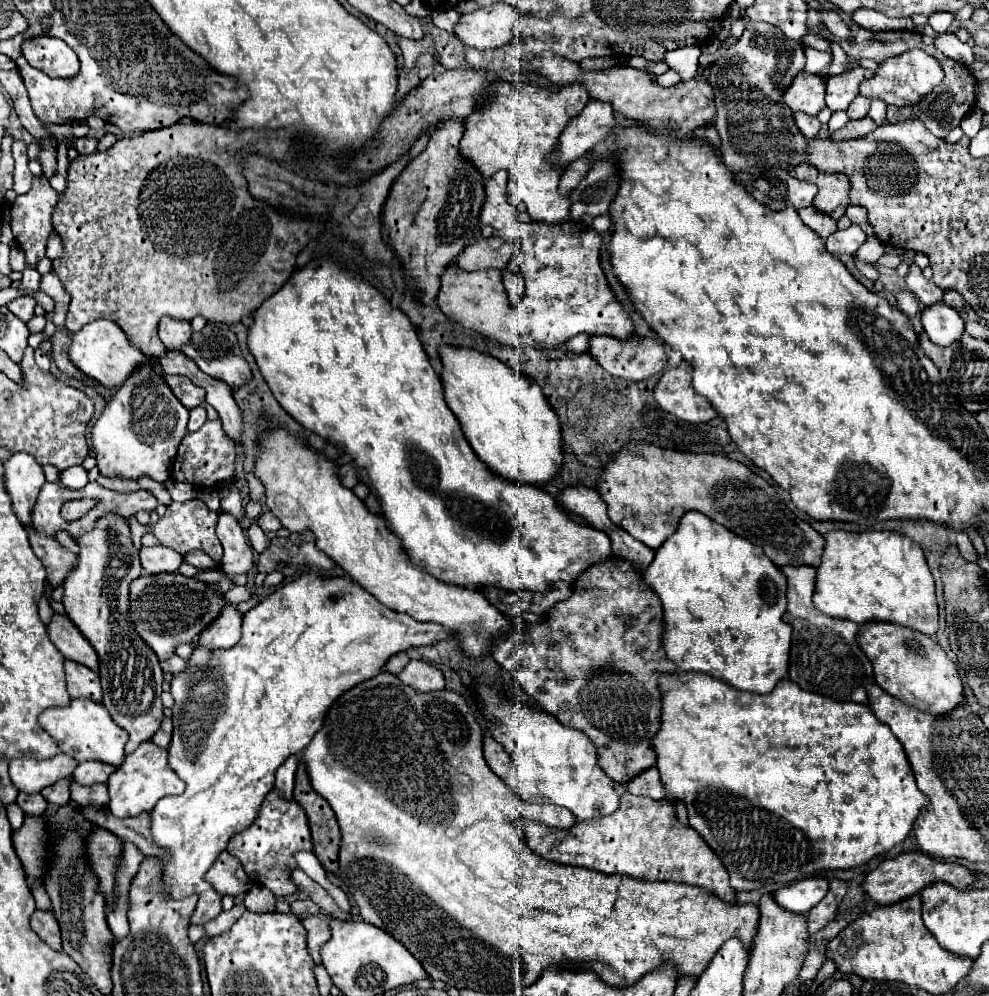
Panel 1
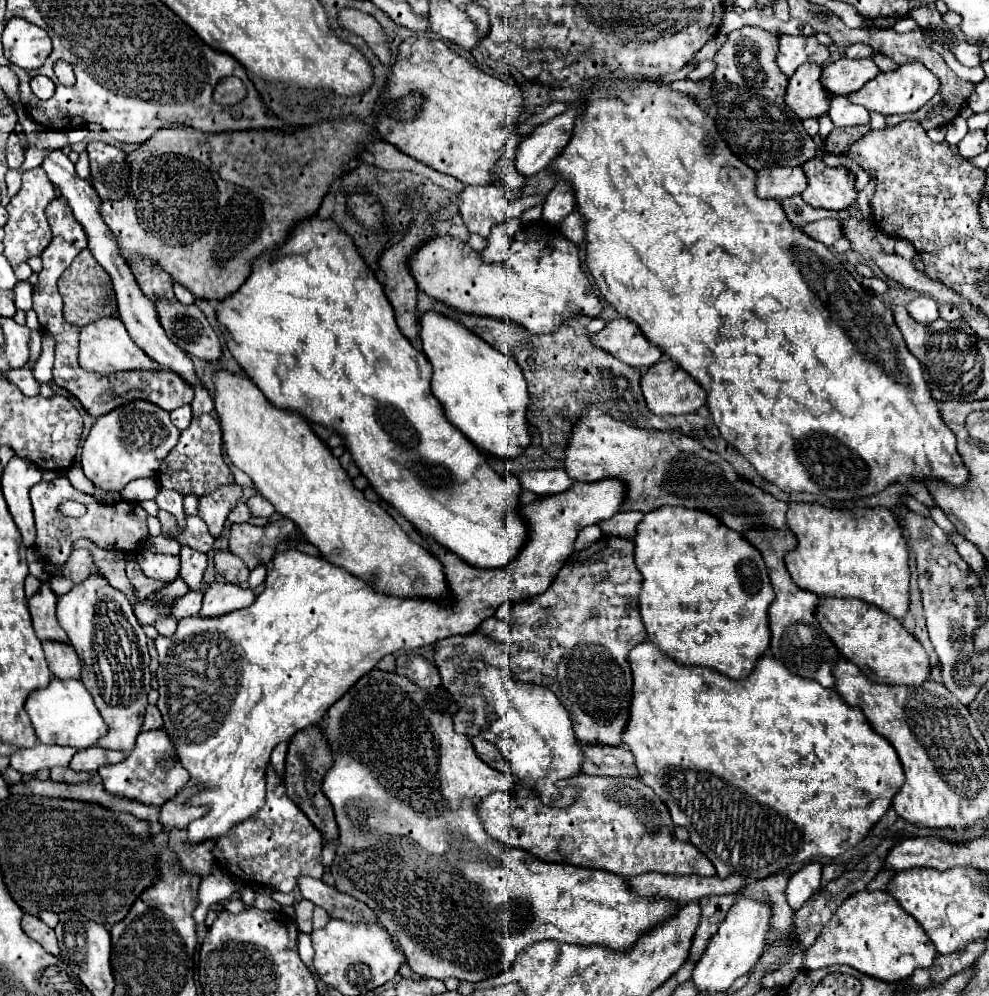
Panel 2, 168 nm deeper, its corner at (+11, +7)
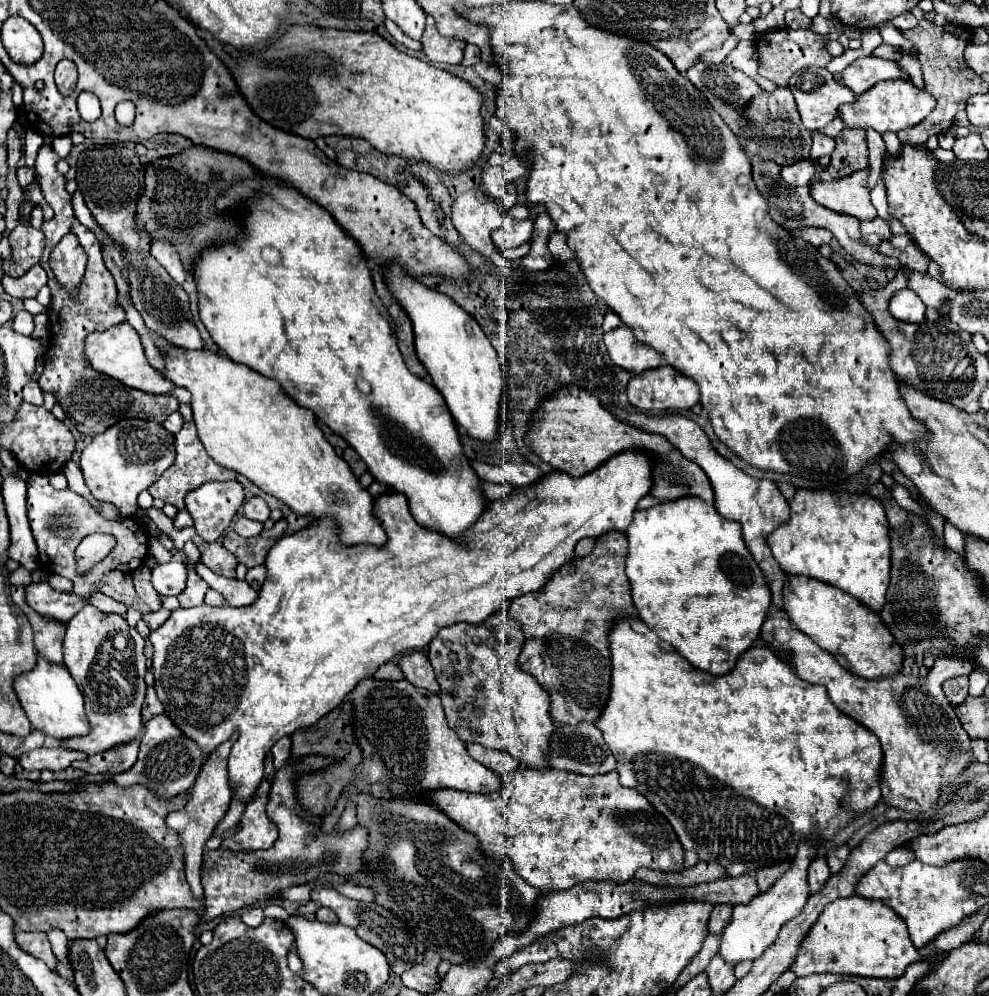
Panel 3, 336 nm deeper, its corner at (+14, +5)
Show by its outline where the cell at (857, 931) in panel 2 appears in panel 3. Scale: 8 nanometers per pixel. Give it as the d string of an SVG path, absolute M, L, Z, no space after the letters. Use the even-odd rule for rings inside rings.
M855 894L835 900L821 912L817 924L809 930L805 944L801 944L801 952L791 970L797 976L839 972L867 978L899 978L909 964L919 960L921 954L911 944L905 922L887 904Z

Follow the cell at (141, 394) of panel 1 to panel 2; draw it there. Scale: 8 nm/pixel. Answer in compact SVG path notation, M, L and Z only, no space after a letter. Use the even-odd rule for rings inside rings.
M132 402L104 414L92 426L82 446L82 470L98 488L106 492L122 492L136 478L156 476L160 462L176 446L180 430L170 422L170 414L150 402Z

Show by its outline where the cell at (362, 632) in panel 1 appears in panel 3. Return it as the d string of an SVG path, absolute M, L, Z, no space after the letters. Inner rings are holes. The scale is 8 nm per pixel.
M625 452L621 456L613 456L613 460L607 460L607 464L603 464L601 468L597 468L597 472L589 472L589 476L581 476L581 478L573 478L573 476L565 476L563 472L551 472L547 474L543 480L539 480L537 484L529 486L529 488L515 488L515 492L503 500L491 500L489 508L485 508L485 516L481 516L481 520L477 520L477 524L473 526L473 548L461 548L461 544L453 544L453 540L449 540L447 536L441 536L439 532L429 532L425 528L421 528L407 506L405 496L401 494L383 494L375 500L375 516L379 518L381 526L385 528L389 540L385 544L385 548L373 548L373 546L341 546L337 542L337 534L335 528L331 524L329 518L325 520L317 520L317 524L311 524L291 536L283 536L267 554L265 566L267 566L267 578L261 586L259 598L257 602L253 602L251 606L243 606L243 608L231 608L231 606L221 606L221 608L213 608L213 606L197 606L197 608L179 608L171 614L171 618L157 630L151 632L149 640L153 644L153 674L155 674L155 692L159 696L159 700L165 706L165 714L173 720L173 724L187 736L191 738L203 752L203 756L207 758L219 744L227 742L235 732L239 732L239 738L235 740L235 744L231 746L231 756L229 756L229 786L233 790L233 798L237 802L249 804L255 790L259 788L261 780L263 780L263 760L265 754L271 750L271 746L283 738L293 734L299 728L307 728L311 724L315 724L321 716L325 716L327 712L331 712L333 708L341 706L347 698L347 694L365 678L371 678L375 674L375 670L389 662L393 656L405 652L405 650L423 650L433 636L439 632L439 628L443 626L453 626L457 622L467 622L467 624L481 624L485 622L491 614L499 612L503 608L505 602L511 602L519 596L531 594L531 592L541 592L543 586L549 582L549 578L557 572L557 568L561 568L561 564L567 564L573 558L573 548L581 538L597 538L605 532L611 530L627 530L627 526L633 520L633 512L637 502L649 494L649 456L645 456L645 452Z

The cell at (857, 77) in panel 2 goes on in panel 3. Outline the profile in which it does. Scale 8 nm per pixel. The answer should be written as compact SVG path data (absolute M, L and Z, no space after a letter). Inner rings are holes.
M877 56L857 58L843 72L833 74L833 80L851 88L857 96L867 92L877 82L893 80L893 78L909 78L909 76L903 74L895 62L889 62L889 60L883 60Z

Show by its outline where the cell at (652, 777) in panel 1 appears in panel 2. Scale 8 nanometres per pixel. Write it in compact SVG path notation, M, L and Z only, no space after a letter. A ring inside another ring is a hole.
M600 742L582 744L582 774L638 778L634 756L622 746L600 746Z

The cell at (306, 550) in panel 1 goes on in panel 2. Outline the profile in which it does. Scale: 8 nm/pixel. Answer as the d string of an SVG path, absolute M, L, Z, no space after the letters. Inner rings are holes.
M280 518L268 526L234 524L230 528L228 550L244 560L254 570L260 564L270 564L276 552L276 544L284 538L296 536L296 526L288 518Z

